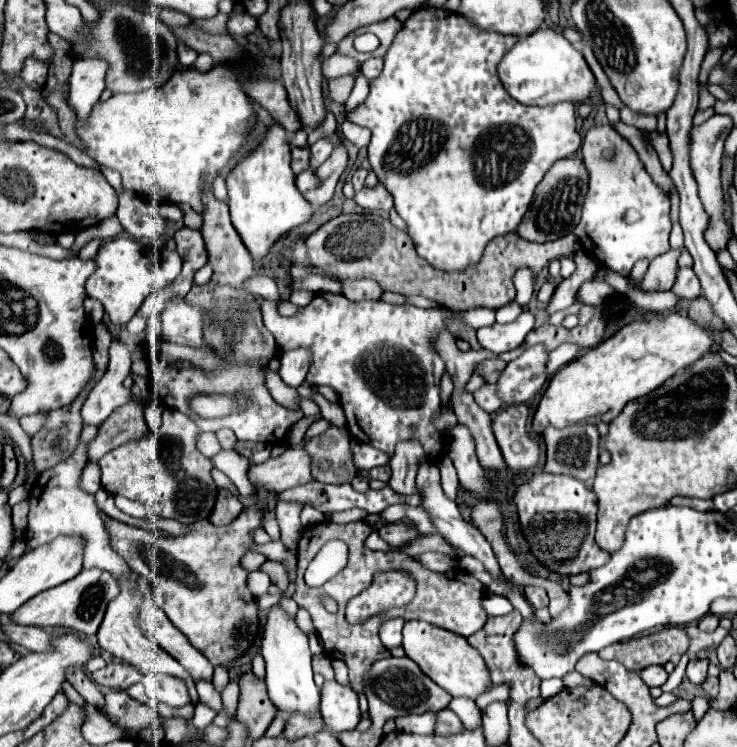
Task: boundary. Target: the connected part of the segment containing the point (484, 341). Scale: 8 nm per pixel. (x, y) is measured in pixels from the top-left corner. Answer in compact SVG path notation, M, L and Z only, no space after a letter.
M522 312L510 324L494 322L492 326L480 328L476 334L478 334L478 342L482 344L482 348L486 348L494 354L500 354L500 352L518 348L532 328L534 328L534 314Z

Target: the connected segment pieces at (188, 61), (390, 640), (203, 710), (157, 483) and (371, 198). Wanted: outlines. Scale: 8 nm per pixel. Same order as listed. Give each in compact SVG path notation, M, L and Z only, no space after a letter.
M178 44L178 60L180 60L180 64L192 66L196 62L196 58L198 58L196 50L192 50L192 48L184 46L184 44Z
M390 618L390 620L382 622L380 640L386 648L400 646L400 642L402 642L402 624L404 624L402 618Z
M200 702L198 706L196 706L196 714L194 714L192 722L194 722L194 726L198 726L198 728L204 730L204 728L212 722L212 718L214 718L216 714L213 709L209 706L204 706L204 704Z
M166 408L162 412L160 434L148 432L144 438L126 442L124 446L118 446L100 458L98 464L102 470L102 488L114 496L120 494L148 504L158 518L172 518L182 524L192 524L206 520L212 514L210 522L214 526L230 524L242 512L242 502L228 490L218 490L212 478L214 464L196 448L198 438L200 428L190 416Z
M380 184L374 186L374 188L362 188L360 192L356 192L354 194L354 202L358 206L362 206L364 210L382 210L382 212L388 212L394 206L392 196Z

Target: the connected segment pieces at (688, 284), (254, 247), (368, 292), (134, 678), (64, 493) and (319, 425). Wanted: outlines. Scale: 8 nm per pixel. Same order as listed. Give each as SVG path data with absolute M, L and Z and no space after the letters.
M678 268L676 270L676 282L674 282L674 288L672 292L680 298L686 298L686 300L694 300L698 296L702 296L702 290L700 290L700 282L694 274L692 268Z
M272 126L262 146L232 170L226 186L232 224L254 260L262 260L274 242L278 242L292 228L308 222L314 214L312 206L294 186L294 172L290 168L290 142L286 130L280 126Z
M344 280L342 294L350 300L380 300L382 288L372 280Z
M108 664L96 672L90 674L90 678L104 686L104 688L112 688L112 690L126 690L128 686L136 684L142 680L142 676L138 674L138 670L134 670L128 664Z
M84 426L82 428L82 442L68 458L66 462L42 472L30 492L30 514L28 514L28 532L26 532L26 544L28 548L38 548L58 534L78 534L86 540L86 550L84 550L84 568L100 568L112 572L116 578L126 580L132 584L132 594L140 594L144 600L150 600L152 596L152 586L144 582L138 574L132 574L128 566L124 566L124 560L112 550L108 542L108 530L101 519L94 495L86 494L78 486L78 478L82 474L82 468L86 464L86 442L90 442L96 436L96 426Z
M323 418L313 423L304 436L304 442L307 443L311 438L322 434L322 432L325 432L328 429L329 425L329 422Z

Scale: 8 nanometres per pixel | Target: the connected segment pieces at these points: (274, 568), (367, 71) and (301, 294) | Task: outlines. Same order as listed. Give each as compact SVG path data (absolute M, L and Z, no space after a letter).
M267 560L260 569L267 573L271 581L275 581L276 585L281 585L281 589L286 590L288 588L290 580L280 563Z
M368 58L368 60L362 64L360 72L366 76L366 80L368 80L368 84L370 84L372 80L376 80L376 78L380 76L382 66L384 66L384 60L382 60L382 58Z
M294 290L290 296L290 302L304 308L304 306L308 306L308 302L312 302L312 298L314 298L314 294L308 290Z

